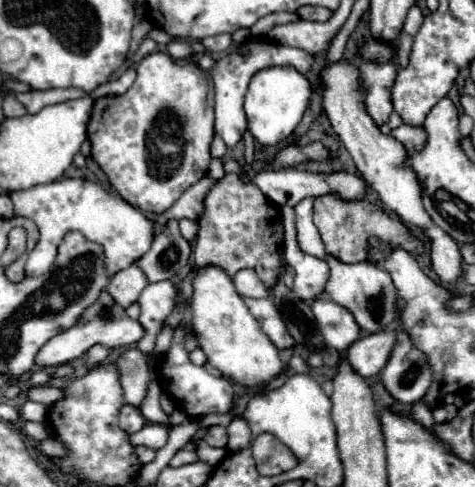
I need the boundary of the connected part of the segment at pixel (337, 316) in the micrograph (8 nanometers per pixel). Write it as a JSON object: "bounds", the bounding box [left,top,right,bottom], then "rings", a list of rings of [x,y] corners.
{"bounds":[311,298,359,350],"rings":[[[315,298],[311,304],[311,312],[319,324],[319,332],[325,338],[325,344],[335,350],[345,350],[349,342],[359,338],[359,326],[355,318],[343,306],[337,306],[331,300]]]}

